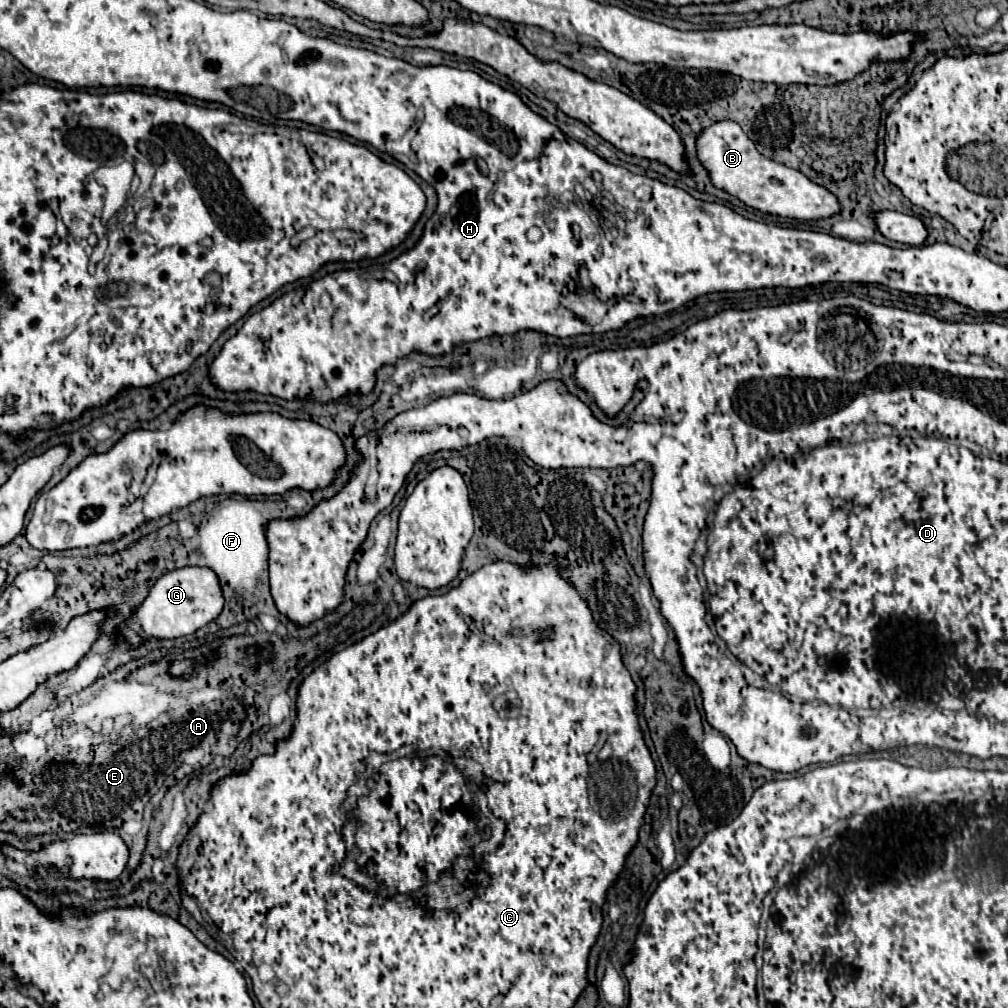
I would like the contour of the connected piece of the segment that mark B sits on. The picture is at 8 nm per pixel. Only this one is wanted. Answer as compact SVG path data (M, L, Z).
M719 121L705 127L695 139L697 159L707 169L713 187L727 191L745 205L769 215L793 217L793 219L825 219L839 213L839 201L825 187L813 183L797 169L763 157L753 141L743 133L735 121Z

